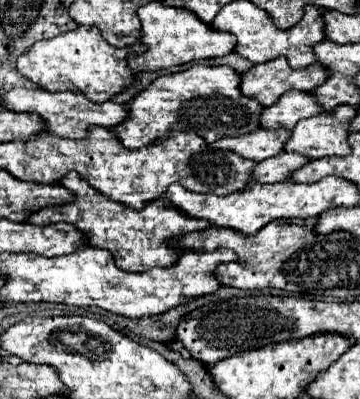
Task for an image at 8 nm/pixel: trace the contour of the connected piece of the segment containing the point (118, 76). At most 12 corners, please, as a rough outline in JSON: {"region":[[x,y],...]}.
{"region":[[98,28],[36,42],[18,72],[102,104],[132,86],[128,54]]}

